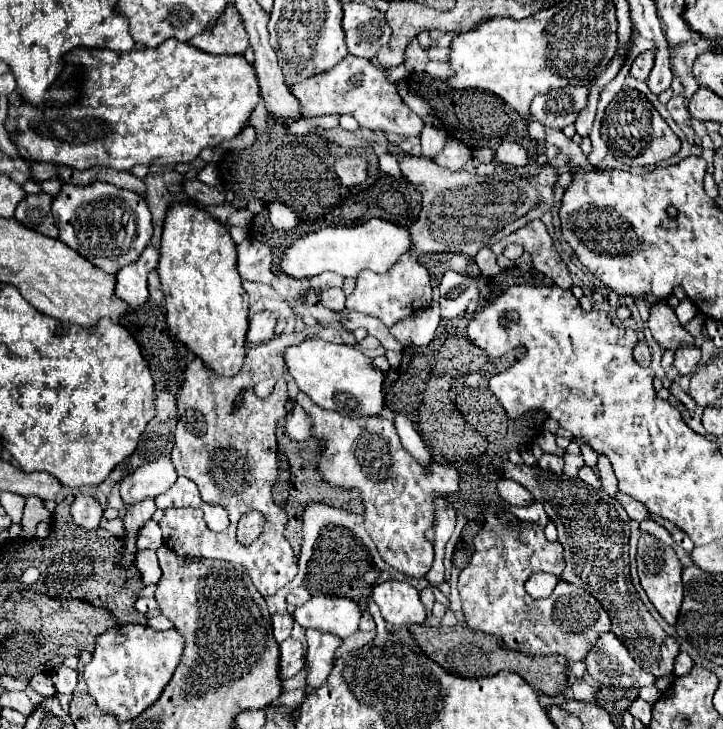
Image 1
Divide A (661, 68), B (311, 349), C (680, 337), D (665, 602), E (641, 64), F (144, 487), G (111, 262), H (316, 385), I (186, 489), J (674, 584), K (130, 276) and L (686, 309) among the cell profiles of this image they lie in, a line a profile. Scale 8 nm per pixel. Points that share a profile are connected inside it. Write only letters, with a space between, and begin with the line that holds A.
A
B H
C
D J
E
F
G
I
K
L

